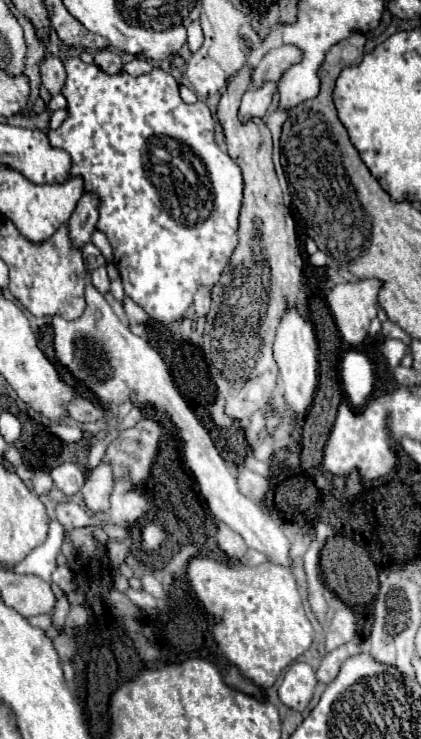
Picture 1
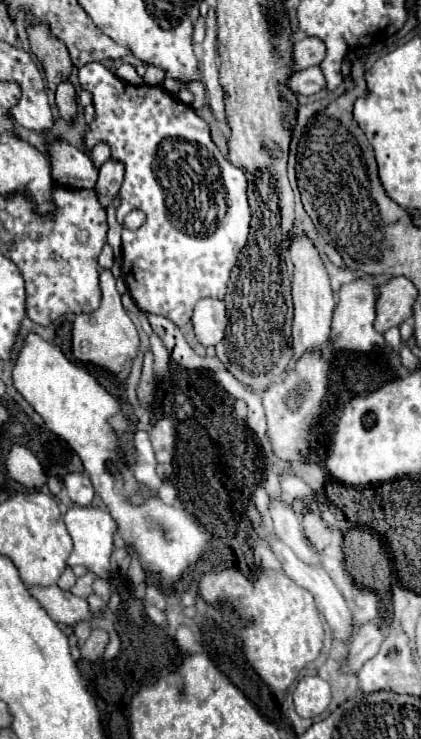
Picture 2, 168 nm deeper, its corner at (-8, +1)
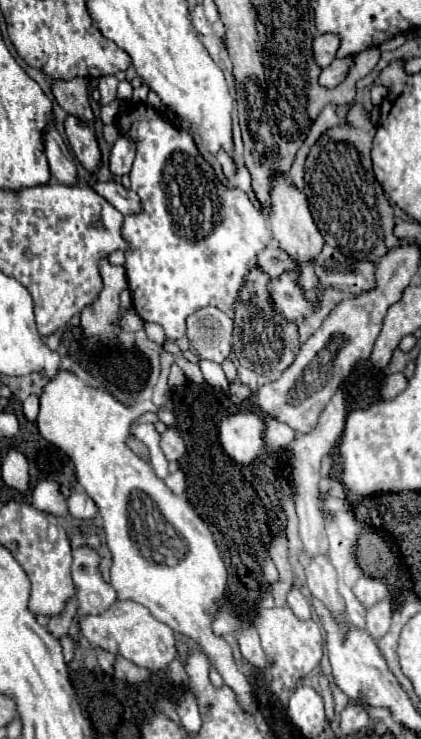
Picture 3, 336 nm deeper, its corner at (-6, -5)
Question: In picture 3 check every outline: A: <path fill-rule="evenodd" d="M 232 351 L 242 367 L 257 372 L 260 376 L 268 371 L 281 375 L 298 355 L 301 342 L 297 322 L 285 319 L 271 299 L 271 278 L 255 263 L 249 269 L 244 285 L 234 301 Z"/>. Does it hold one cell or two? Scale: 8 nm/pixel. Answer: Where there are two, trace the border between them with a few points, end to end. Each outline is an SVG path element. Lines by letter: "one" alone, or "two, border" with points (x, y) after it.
A: one

